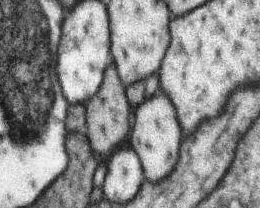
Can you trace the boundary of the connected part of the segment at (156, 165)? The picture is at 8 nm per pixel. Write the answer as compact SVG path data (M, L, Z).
M160 92L135 107L133 132L130 133L129 139L128 146L136 152L142 172L144 172L144 178L150 184L156 184L158 180L162 180L164 176L170 174L170 170L176 164L176 156L178 156L180 128L174 118L172 104Z

